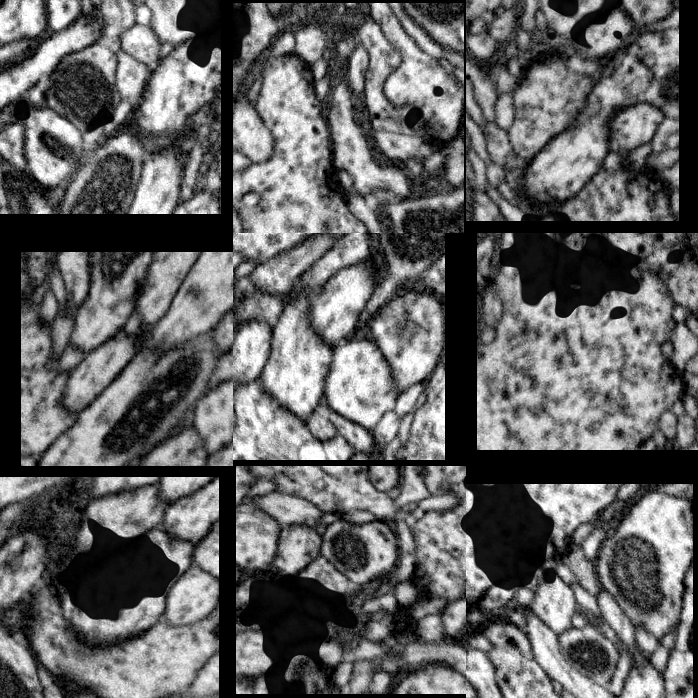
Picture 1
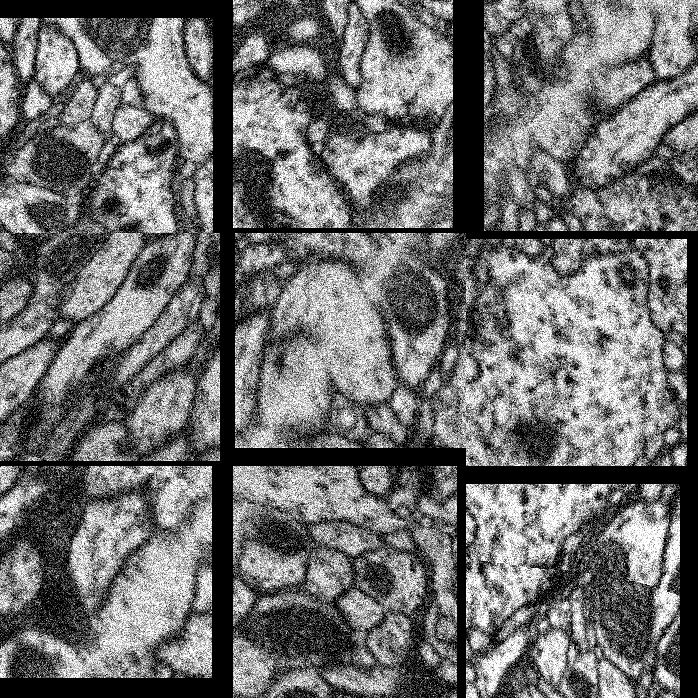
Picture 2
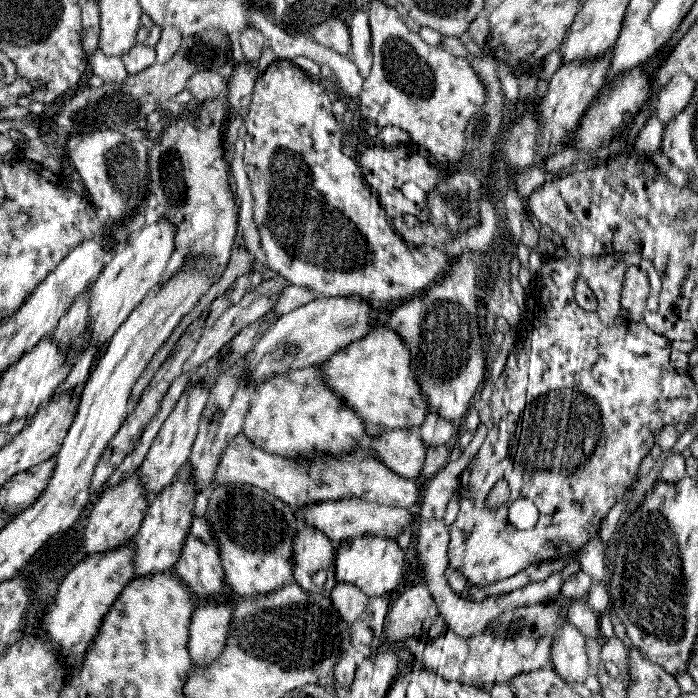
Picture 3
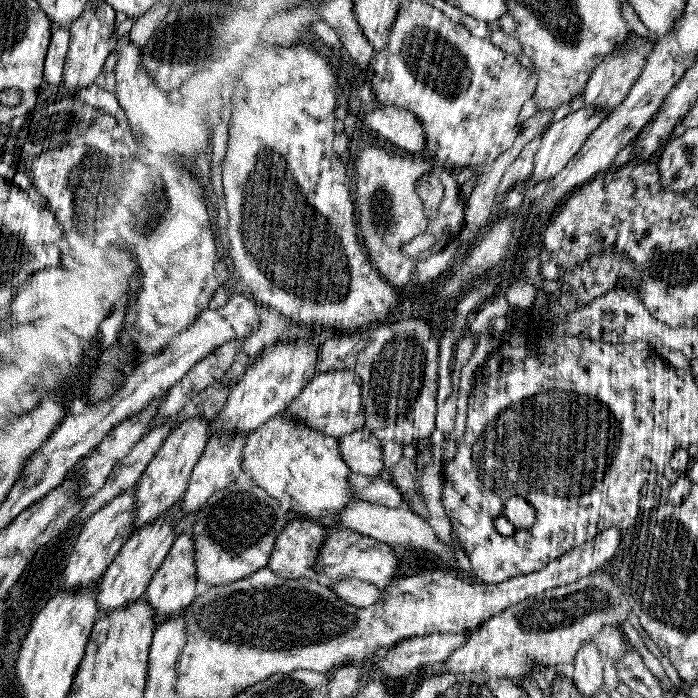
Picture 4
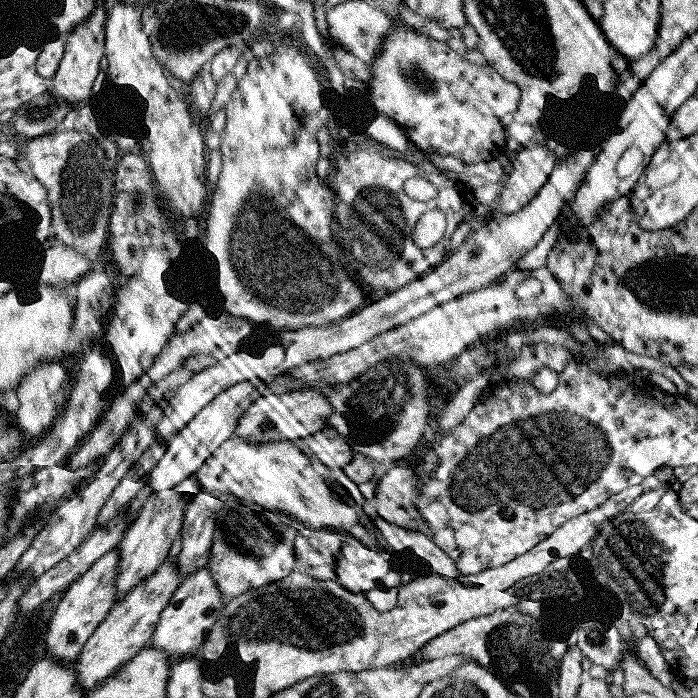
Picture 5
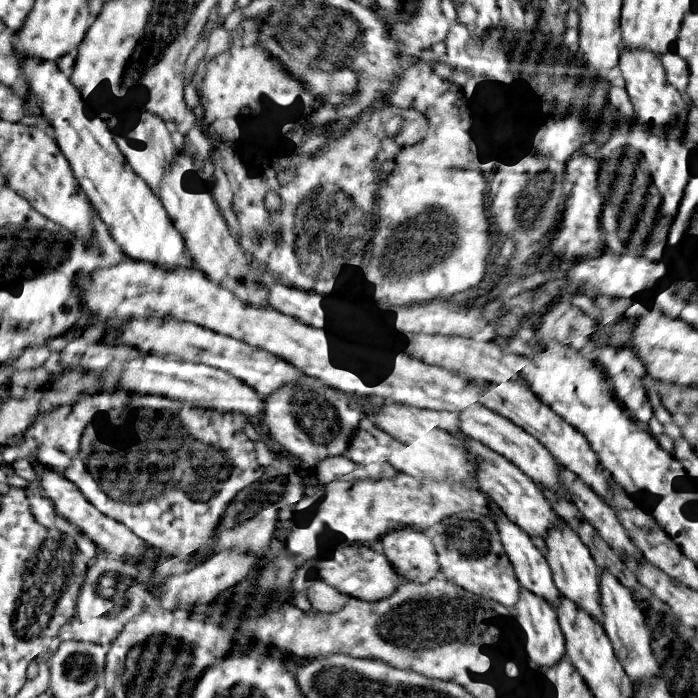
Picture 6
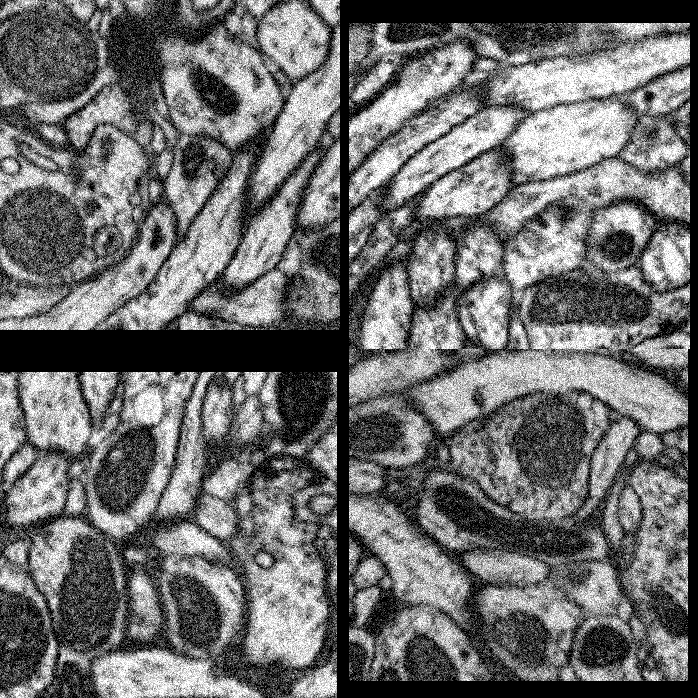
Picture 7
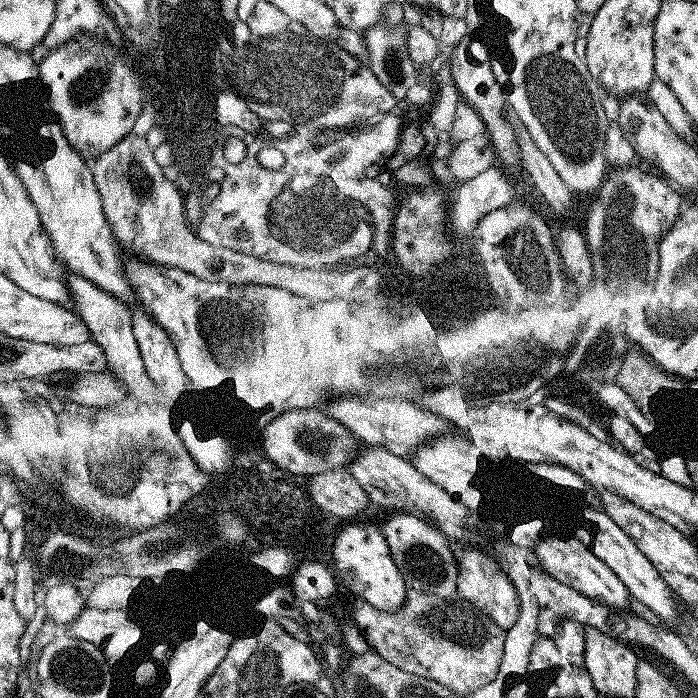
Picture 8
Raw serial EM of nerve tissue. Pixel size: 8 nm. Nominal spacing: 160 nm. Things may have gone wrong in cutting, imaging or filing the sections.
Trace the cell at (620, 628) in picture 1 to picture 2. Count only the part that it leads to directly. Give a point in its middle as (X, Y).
(615, 694)

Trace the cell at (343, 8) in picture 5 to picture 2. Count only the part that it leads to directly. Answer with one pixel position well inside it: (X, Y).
(354, 39)

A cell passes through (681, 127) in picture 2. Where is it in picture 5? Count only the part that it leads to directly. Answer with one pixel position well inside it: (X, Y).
(690, 118)

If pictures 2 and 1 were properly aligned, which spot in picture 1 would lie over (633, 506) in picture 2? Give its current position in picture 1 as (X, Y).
(657, 505)

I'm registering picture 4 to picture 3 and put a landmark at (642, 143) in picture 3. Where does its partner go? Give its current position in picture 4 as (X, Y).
(656, 152)

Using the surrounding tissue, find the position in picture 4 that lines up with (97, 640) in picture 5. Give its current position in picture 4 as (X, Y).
(93, 609)

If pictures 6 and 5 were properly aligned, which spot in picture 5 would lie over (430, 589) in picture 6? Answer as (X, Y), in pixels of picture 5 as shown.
(298, 583)

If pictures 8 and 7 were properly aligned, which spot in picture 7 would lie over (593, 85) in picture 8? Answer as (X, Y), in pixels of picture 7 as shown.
(87, 461)

